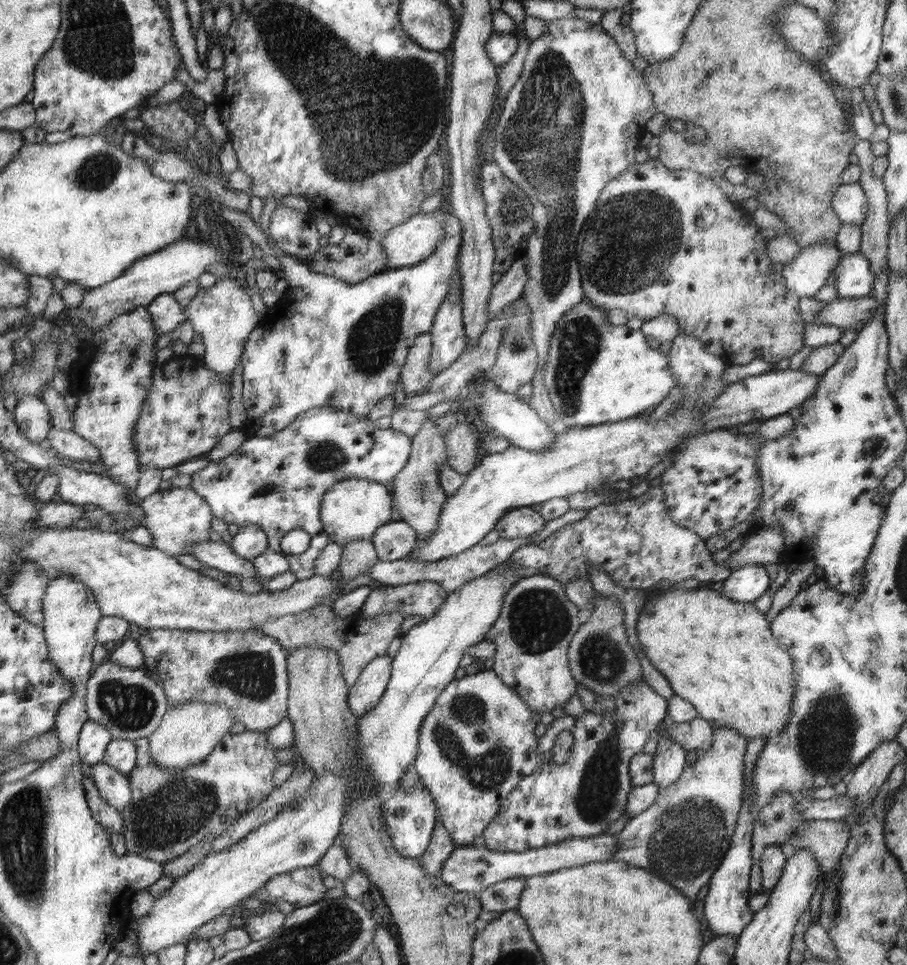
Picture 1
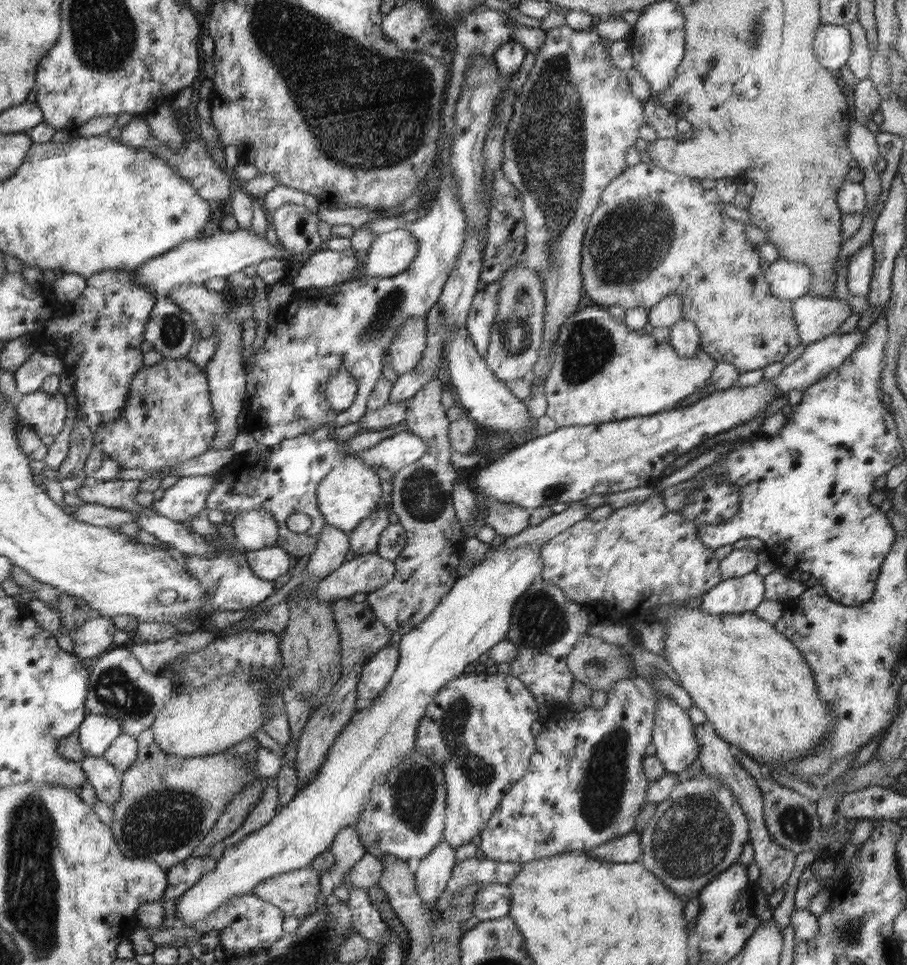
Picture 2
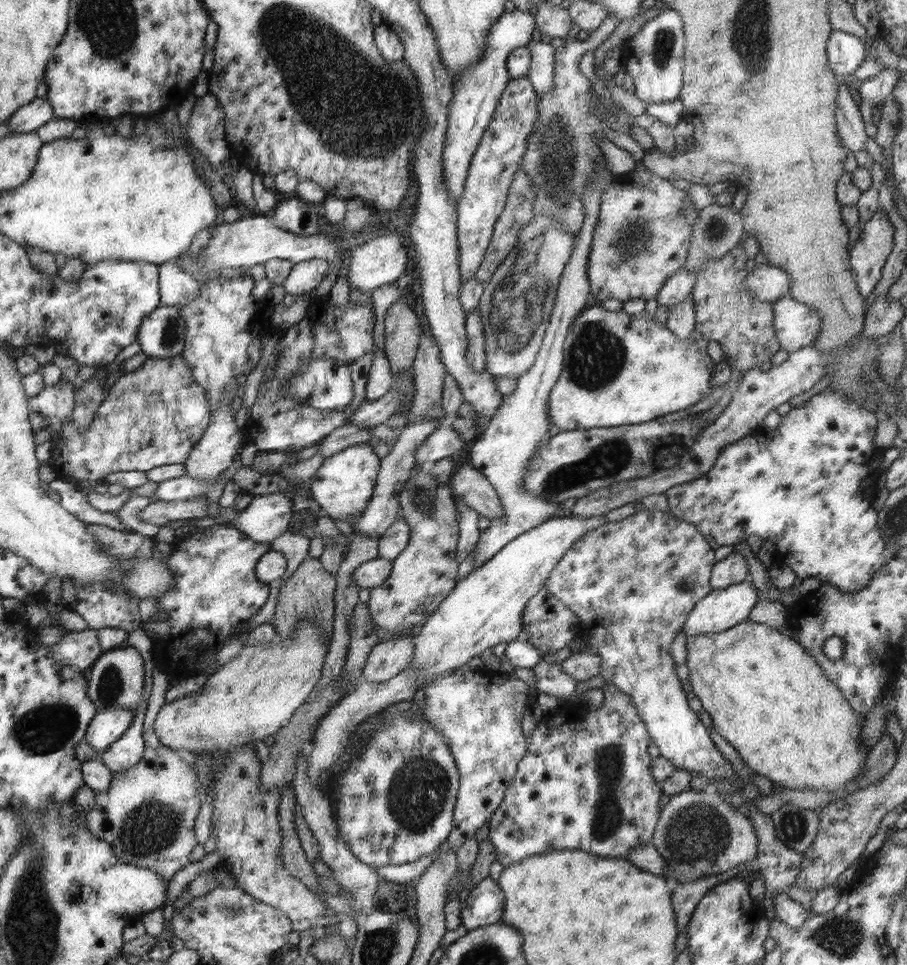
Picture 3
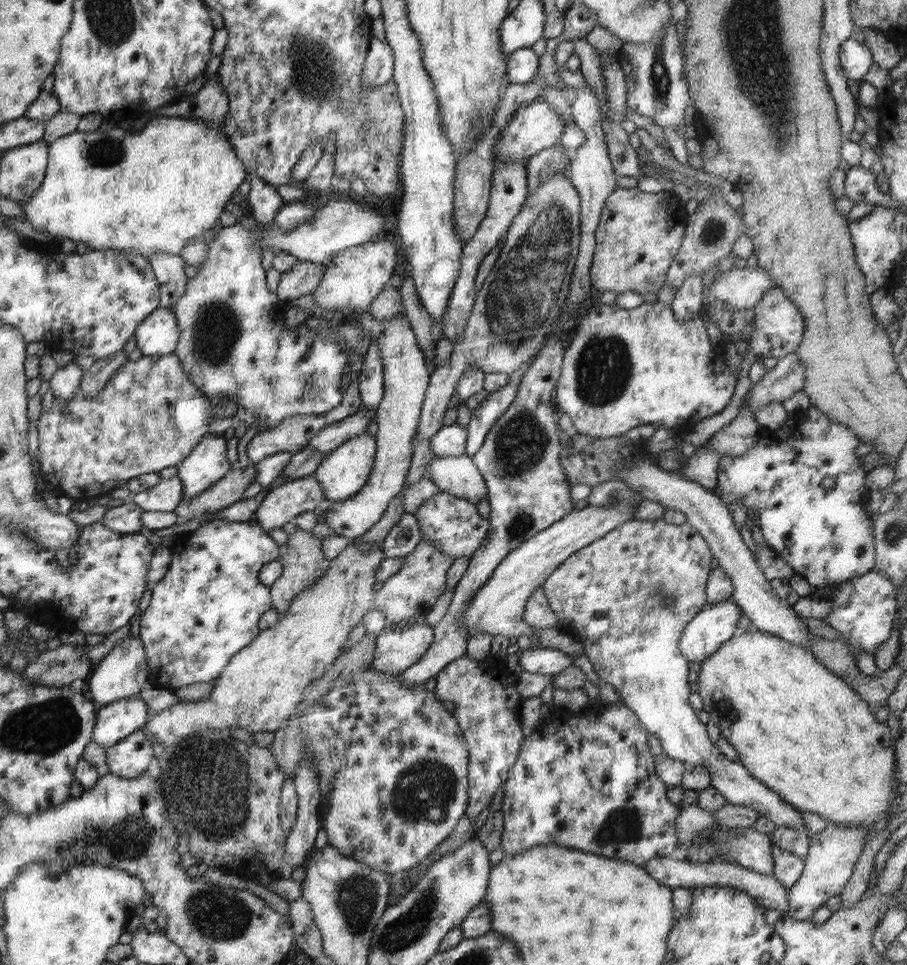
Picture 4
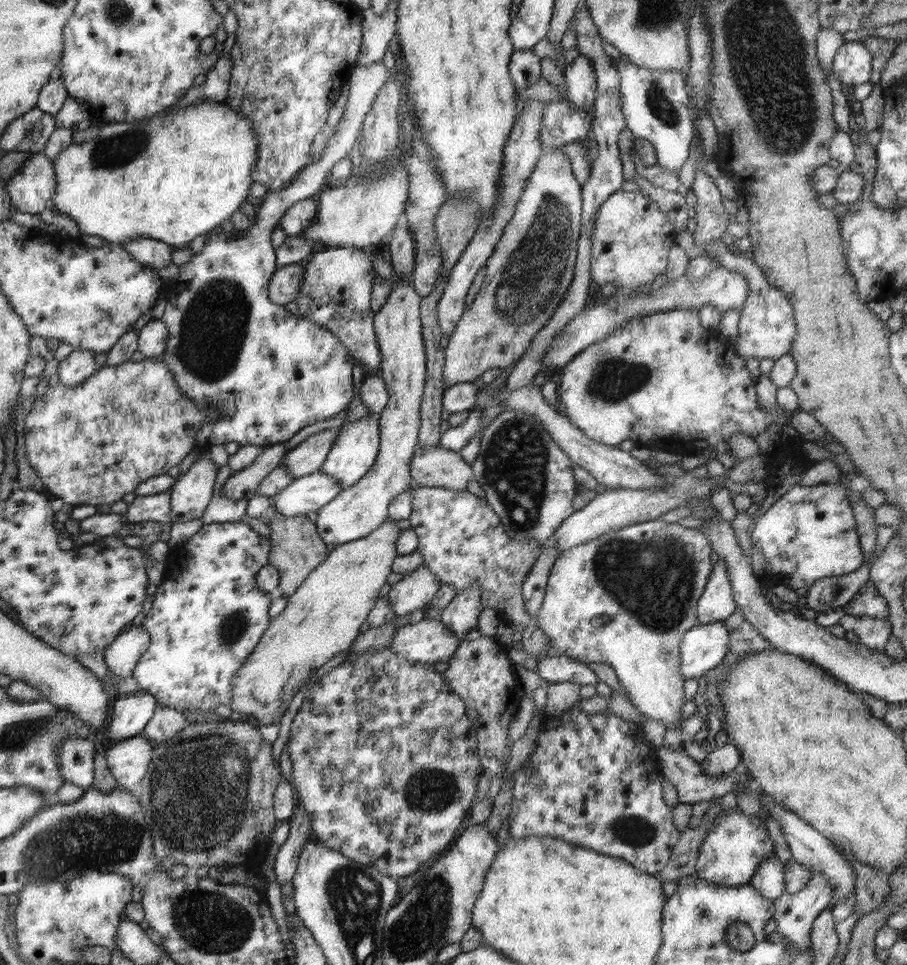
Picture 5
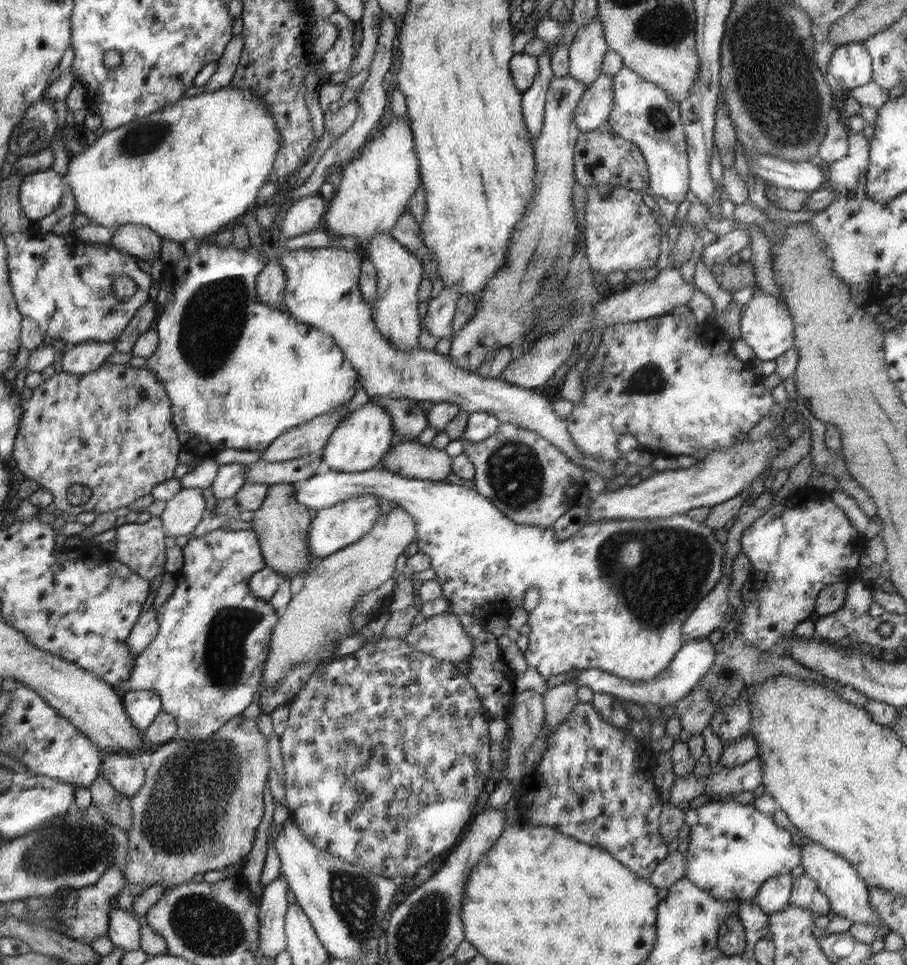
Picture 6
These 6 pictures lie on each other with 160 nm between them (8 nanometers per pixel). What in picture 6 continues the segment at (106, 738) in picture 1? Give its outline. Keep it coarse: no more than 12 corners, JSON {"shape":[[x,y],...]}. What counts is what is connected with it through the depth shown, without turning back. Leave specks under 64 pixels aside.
{"shape":[[153,690],[122,697],[128,719],[146,732],[162,712]]}

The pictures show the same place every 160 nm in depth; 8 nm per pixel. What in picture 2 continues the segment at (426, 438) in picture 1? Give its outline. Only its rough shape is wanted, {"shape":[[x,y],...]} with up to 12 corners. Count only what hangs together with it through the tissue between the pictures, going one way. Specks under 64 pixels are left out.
{"shape":[[436,376],[402,428],[427,453],[393,476],[407,541],[396,577],[365,600],[410,633],[458,579],[457,468]]}

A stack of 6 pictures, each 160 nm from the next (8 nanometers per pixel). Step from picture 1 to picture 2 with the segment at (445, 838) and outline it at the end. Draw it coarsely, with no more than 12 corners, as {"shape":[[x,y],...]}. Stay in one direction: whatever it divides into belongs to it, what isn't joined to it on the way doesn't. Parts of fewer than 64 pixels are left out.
{"shape":[[442,840],[415,872],[417,890],[431,908],[447,890],[455,849]]}

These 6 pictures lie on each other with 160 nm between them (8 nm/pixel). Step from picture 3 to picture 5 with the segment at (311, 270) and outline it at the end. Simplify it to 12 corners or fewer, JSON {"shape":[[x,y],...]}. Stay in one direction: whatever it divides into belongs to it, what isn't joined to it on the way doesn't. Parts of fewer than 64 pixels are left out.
{"shape":[[300,264],[282,266],[269,294],[279,305],[295,301],[303,286]]}

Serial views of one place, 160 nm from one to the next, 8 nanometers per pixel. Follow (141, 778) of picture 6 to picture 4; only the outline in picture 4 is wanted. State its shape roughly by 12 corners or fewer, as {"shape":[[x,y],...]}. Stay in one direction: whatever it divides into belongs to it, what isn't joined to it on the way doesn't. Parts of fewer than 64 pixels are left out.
{"shape":[[143,730],[107,749],[110,773],[140,778],[155,759]]}

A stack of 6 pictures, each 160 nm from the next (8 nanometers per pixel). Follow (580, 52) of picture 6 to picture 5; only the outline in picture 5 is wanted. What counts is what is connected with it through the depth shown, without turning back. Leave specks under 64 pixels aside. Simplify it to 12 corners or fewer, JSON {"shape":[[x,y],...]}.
{"shape":[[578,55],[565,66],[568,102],[593,110],[593,62]]}

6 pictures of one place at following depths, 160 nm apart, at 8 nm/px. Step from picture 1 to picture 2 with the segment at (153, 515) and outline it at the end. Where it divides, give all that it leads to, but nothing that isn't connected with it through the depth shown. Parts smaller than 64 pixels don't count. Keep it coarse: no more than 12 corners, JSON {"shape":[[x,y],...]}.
{"shape":[[216,473],[185,476],[151,504],[188,527],[207,505]]}

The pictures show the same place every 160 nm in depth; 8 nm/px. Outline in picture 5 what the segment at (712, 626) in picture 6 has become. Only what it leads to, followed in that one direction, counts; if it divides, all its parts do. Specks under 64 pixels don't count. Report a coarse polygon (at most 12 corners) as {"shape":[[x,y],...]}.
{"shape":[[725,562],[697,602],[698,623],[724,621],[737,606]]}

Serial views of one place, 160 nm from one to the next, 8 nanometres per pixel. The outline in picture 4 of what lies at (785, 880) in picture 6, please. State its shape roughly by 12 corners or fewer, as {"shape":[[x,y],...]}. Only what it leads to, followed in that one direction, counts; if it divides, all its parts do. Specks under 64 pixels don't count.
{"shape":[[697,802],[673,822],[678,849],[703,864],[773,874],[772,839],[719,825]]}

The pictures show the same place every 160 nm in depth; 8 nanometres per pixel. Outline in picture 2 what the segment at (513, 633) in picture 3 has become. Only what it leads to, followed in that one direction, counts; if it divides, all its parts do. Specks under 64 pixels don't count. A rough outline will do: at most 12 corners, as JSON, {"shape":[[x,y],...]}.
{"shape":[[543,544],[462,574],[316,776],[175,900],[182,924],[305,870],[504,641]]}

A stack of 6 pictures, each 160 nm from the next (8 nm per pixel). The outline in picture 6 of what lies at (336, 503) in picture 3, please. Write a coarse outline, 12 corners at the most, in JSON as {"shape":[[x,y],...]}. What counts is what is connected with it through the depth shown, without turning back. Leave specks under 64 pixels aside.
{"shape":[[375,402],[346,414],[321,457],[365,472],[390,450],[394,420]]}

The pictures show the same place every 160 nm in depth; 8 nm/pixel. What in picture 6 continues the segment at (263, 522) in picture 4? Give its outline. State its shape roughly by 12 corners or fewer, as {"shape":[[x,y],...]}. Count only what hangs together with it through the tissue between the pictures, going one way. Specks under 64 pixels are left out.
{"shape":[[314,475],[416,520],[449,611],[508,617],[528,666],[667,669],[726,546],[685,514],[518,525],[473,487]]}

